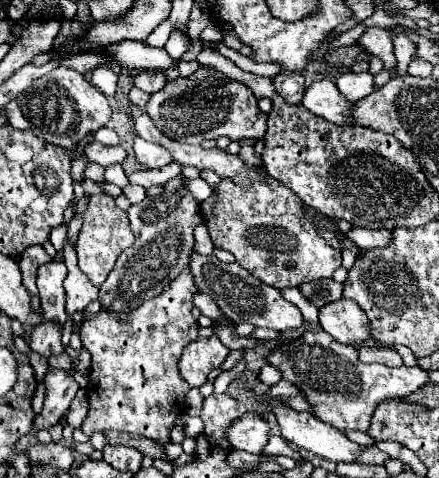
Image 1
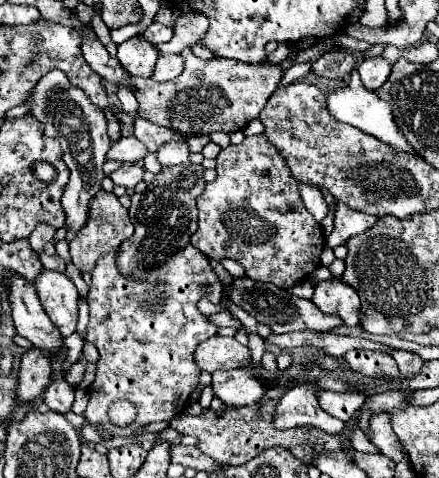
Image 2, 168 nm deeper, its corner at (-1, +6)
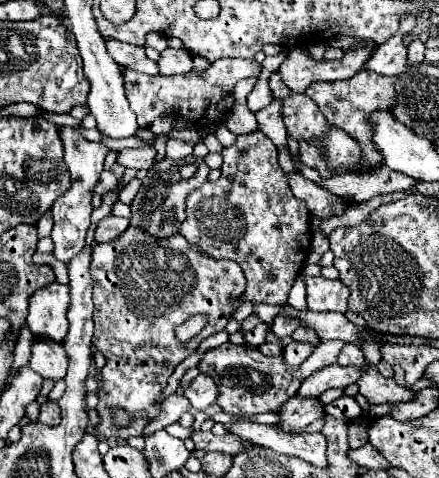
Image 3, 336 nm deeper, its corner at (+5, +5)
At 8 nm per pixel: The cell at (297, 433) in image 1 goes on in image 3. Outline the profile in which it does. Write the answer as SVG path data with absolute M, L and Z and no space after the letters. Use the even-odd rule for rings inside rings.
M199 374L191 382L191 386L185 390L185 396L189 398L189 402L191 402L191 406L195 410L205 410L213 402L217 402L217 398L219 398L219 386L213 382L211 376Z

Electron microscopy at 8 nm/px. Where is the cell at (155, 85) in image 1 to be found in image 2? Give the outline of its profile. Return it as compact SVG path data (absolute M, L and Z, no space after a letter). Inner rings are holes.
M159 55L157 65L155 65L155 73L153 73L153 81L169 81L175 79L179 73L183 71L183 57L181 55Z

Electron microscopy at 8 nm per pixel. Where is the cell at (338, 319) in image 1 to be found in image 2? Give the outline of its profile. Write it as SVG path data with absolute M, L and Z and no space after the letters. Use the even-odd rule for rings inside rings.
M333 277L331 281L319 281L315 285L315 295L311 299L323 313L335 313L339 315L345 325L355 327L361 319L361 301L355 289L351 285L343 283L339 277Z

